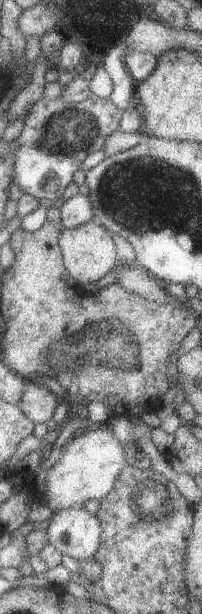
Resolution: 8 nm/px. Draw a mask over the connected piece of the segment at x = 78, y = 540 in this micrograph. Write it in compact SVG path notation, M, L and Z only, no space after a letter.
M74 506L65 510L53 512L47 527L50 544L55 545L60 553L80 561L86 561L100 551L103 544L102 521L97 514L86 511L83 506Z

